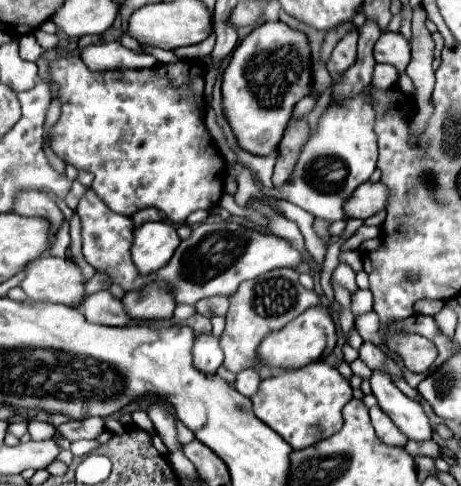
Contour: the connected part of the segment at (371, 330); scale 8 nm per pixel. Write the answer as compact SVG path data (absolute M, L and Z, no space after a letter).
M356 316L356 330L364 342L380 344L378 340L378 318L376 316Z

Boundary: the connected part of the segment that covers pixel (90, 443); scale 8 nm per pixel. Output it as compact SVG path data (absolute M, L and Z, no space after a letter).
M80 440L80 442L74 442L72 444L72 454L74 456L86 456L86 454L90 454L92 450L96 450L100 444L96 442L96 440Z

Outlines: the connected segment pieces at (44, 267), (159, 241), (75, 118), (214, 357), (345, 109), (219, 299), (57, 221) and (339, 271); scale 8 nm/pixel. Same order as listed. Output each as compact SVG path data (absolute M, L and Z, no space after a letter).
M44 256L26 266L22 290L30 300L48 300L66 306L80 306L86 298L84 276L74 260Z
M146 222L136 228L130 252L140 276L148 276L164 268L170 262L178 244L180 238L174 226L168 222Z
M70 56L70 58L62 58L62 60L52 62L50 64L50 74L52 74L52 80L60 86L58 98L62 102L62 116L48 134L50 148L64 162L70 162L76 168L84 168L84 170L94 174L92 190L98 194L98 198L106 206L112 208L112 212L132 216L136 210L154 206L154 208L162 210L172 224L184 224L188 214L192 214L196 210L212 210L212 208L216 208L216 204L218 204L218 200L222 196L222 186L224 186L222 182L224 182L224 166L226 164L224 164L224 158L218 156L218 152L216 152L216 148L212 144L212 136L208 134L208 130L204 126L204 74L206 74L204 64L200 64L198 60L184 60L184 62L176 62L176 64L158 64L154 68L146 68L146 70L90 72L86 68L86 64L80 62L80 56Z
M212 332L196 334L194 346L192 346L192 358L194 358L194 366L200 368L200 372L214 374L224 360L220 338L214 336Z
M377 63L370 86L366 86L360 94L330 100L328 108L318 118L316 128L310 130L308 140L302 144L300 156L292 168L288 182L280 188L270 190L272 196L288 200L316 218L328 218L330 222L344 220L342 204L356 190L356 186L366 182L370 174L376 170L378 148L374 134L376 110L372 104L372 92L386 90L396 82L398 82L396 68L390 64Z
M212 296L209 298L198 301L195 309L198 313L211 317L213 313L225 317L229 308L228 297L225 296Z
M20 192L16 202L14 202L14 210L20 216L32 216L32 218L46 218L50 222L50 232L48 232L48 250L56 240L56 232L60 228L60 224L64 222L64 214L62 210L56 206L54 200L50 200L44 192Z
M338 264L336 270L332 272L332 282L340 284L342 288L346 288L350 294L354 294L358 290L354 278L356 278L356 272L348 264Z

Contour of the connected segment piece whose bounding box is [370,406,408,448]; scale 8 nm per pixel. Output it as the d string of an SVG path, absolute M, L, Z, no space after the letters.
M374 406L374 408L370 410L370 418L372 418L372 424L374 424L374 430L376 430L378 438L380 438L384 444L388 444L388 446L398 446L398 448L404 448L404 446L406 446L408 440L404 438L404 434L400 434L400 430L396 430L394 422L392 422L378 406Z

